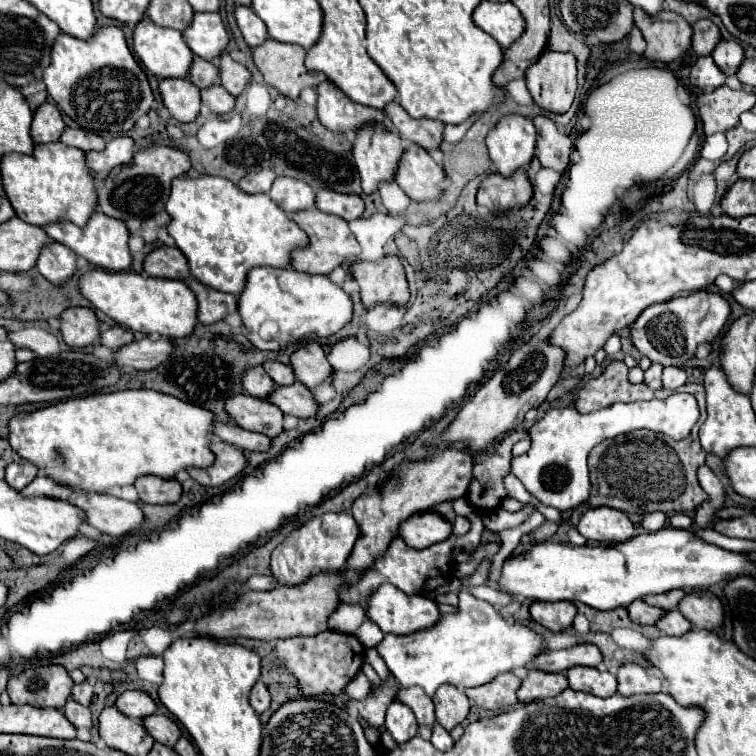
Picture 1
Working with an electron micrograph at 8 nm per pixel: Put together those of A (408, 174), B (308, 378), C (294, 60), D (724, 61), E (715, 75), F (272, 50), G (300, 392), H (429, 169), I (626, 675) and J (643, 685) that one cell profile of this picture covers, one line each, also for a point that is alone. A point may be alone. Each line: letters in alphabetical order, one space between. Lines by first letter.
A H
B
C F
D
E
G
I J

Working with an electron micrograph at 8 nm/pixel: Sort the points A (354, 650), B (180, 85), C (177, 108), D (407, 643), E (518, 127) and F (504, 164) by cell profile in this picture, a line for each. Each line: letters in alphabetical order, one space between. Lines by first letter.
A
B C
D
E F

